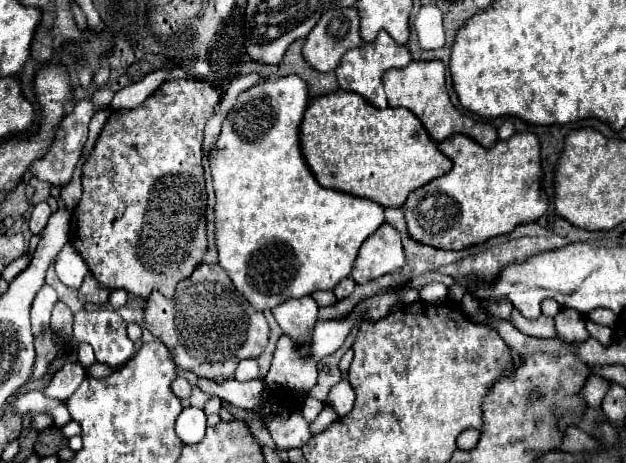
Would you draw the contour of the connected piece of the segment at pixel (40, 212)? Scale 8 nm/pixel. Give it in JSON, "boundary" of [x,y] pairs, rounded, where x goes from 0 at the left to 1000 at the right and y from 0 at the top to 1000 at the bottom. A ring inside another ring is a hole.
{"boundary":[[[69,432],[53,449],[53,462],[46,471],[46,492],[69,492],[78,471],[78,441]]]}

